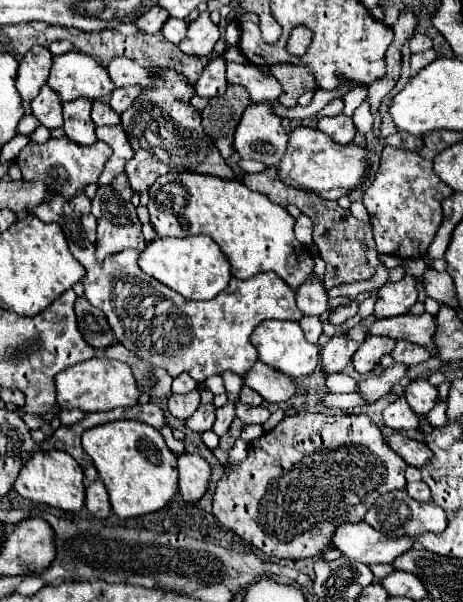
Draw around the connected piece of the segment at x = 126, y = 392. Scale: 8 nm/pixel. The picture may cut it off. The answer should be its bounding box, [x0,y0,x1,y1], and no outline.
[55,357,141,413]

